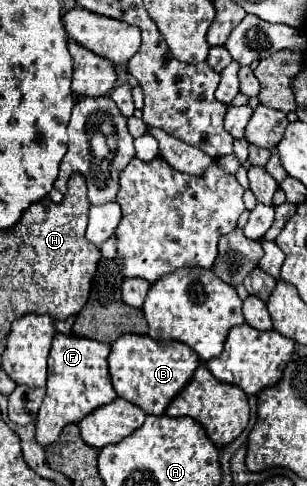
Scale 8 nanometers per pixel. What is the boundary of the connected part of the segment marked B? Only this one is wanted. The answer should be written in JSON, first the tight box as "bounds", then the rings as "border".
{"bounds":[109,333,199,415],"border":[[[133,333],[121,335],[111,345],[111,353],[109,353],[109,373],[111,373],[117,395],[121,399],[127,399],[129,403],[135,403],[147,415],[163,415],[169,401],[191,381],[197,365],[199,365],[199,357],[191,347],[183,345],[181,341],[155,341],[149,335],[133,335]]]}

